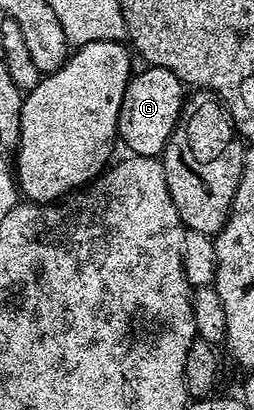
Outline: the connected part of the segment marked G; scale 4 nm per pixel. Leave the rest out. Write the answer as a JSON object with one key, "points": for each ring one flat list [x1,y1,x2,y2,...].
{"points":[[150,66,136,71,127,83,125,98,119,115,118,139,127,143,127,152,136,156,158,157,163,147,169,142,177,126,179,116,183,113,185,85,182,80,164,68]]}

